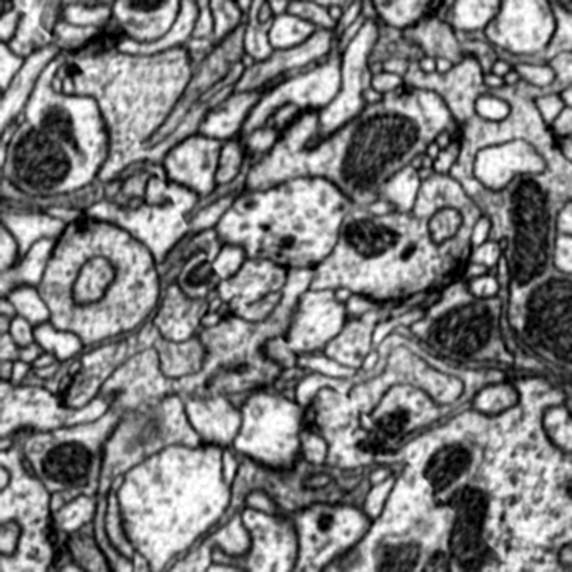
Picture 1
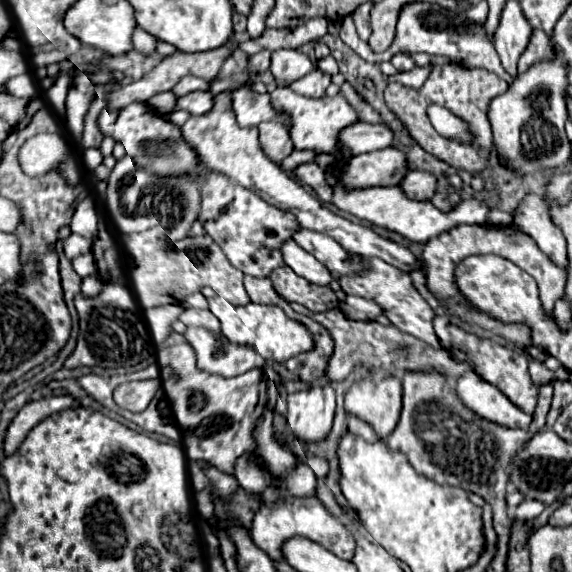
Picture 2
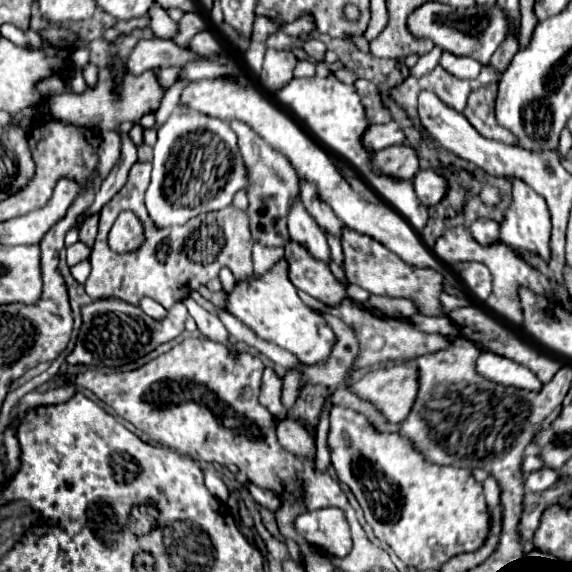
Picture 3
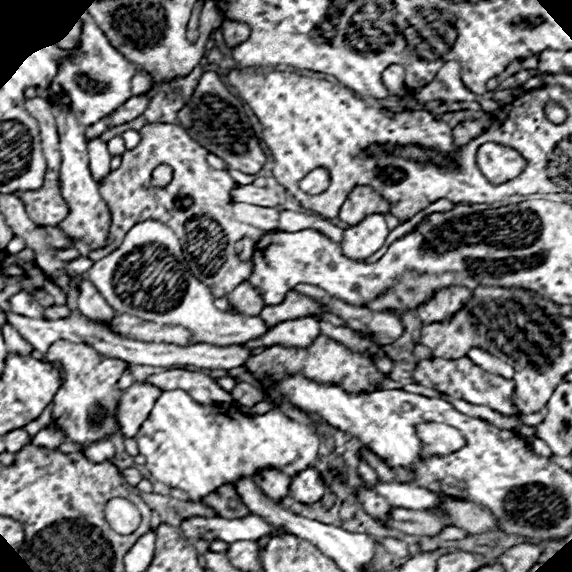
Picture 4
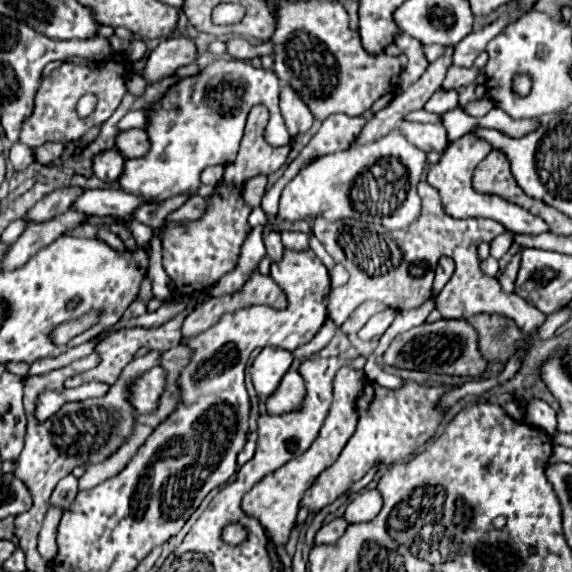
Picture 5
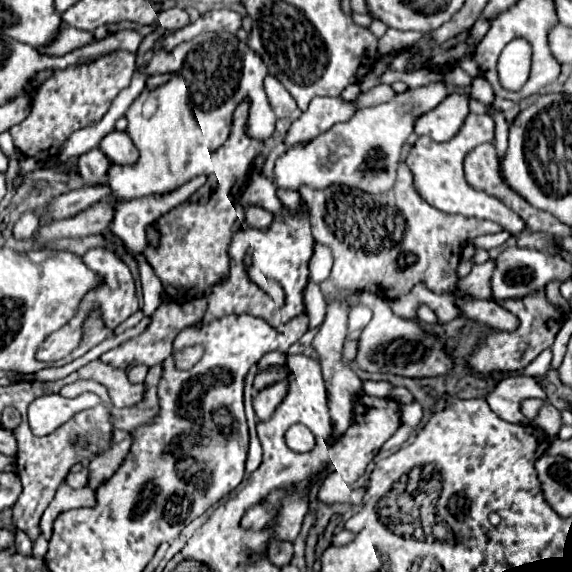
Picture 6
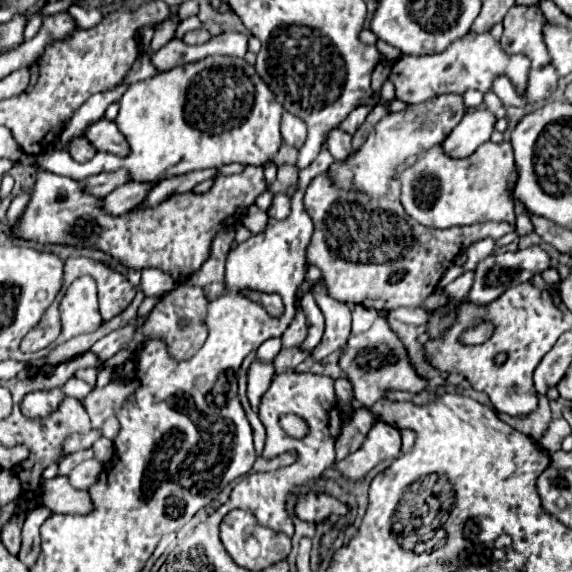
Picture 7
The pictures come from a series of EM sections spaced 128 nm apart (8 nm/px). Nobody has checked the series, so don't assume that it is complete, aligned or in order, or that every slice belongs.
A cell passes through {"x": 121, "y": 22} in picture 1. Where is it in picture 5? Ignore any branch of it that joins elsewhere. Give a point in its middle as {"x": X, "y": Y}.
{"x": 38, "y": 1}

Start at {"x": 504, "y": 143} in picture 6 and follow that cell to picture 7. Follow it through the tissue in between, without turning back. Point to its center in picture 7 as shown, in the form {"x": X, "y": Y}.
{"x": 523, "y": 223}

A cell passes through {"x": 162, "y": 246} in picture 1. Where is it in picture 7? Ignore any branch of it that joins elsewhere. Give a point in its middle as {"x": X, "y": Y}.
{"x": 204, "y": 115}

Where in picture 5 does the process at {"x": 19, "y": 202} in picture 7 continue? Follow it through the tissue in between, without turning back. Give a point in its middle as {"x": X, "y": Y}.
{"x": 14, "y": 232}

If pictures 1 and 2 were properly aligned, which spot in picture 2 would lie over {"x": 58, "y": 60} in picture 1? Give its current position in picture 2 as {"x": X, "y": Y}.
{"x": 516, "y": 52}

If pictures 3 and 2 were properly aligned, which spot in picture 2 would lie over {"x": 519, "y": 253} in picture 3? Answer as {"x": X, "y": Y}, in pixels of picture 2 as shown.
{"x": 526, "y": 249}

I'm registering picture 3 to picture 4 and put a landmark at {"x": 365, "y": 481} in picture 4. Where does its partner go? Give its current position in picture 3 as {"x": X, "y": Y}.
{"x": 481, "y": 234}

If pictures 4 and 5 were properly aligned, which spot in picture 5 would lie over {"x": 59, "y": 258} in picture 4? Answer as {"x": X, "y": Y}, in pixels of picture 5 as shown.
{"x": 458, "y": 135}

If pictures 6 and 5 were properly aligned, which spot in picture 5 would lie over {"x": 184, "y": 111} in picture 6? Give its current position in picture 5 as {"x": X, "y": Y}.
{"x": 185, "y": 110}

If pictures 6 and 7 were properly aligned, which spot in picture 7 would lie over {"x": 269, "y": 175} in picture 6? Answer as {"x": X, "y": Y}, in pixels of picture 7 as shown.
{"x": 278, "y": 195}

